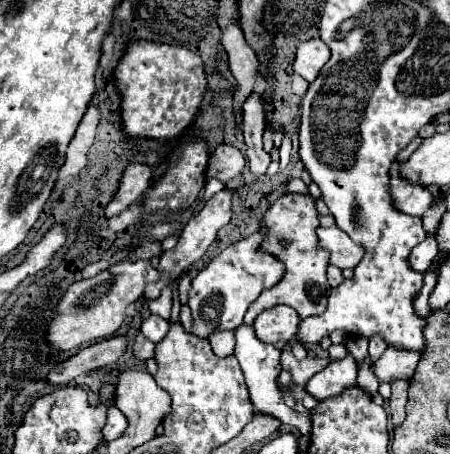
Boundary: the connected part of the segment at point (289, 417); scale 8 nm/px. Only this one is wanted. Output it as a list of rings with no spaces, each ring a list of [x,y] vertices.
[[[244,323],[234,329],[234,337],[236,337],[234,355],[238,357],[238,361],[240,361],[240,365],[242,365],[242,371],[244,371],[248,389],[250,389],[250,399],[254,401],[254,411],[256,411],[256,413],[270,413],[272,417],[280,417],[282,423],[296,427],[300,435],[310,437],[310,415],[300,415],[300,413],[296,413],[294,409],[290,409],[288,405],[284,405],[282,397],[278,397],[276,377],[278,377],[280,371],[282,371],[282,367],[280,367],[280,349],[276,349],[274,345],[262,343],[262,341],[256,337],[254,327],[244,325]]]

